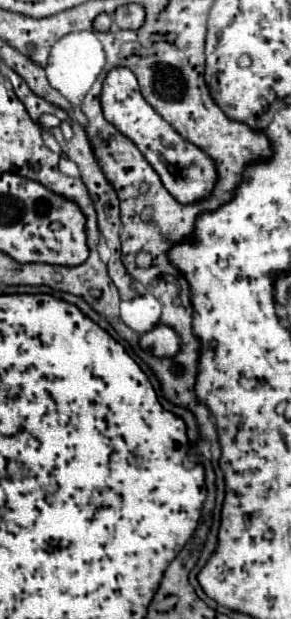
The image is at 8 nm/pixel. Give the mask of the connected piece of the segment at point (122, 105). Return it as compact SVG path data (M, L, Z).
M127 68L109 70L103 80L99 100L107 122L111 122L121 134L125 134L129 140L135 142L135 146L141 150L147 162L157 170L157 174L161 176L165 188L171 192L173 198L177 198L183 204L191 204L205 198L213 190L213 184L217 180L213 160L197 146L183 140L159 114L155 114L155 110L141 96L137 78L131 70Z

